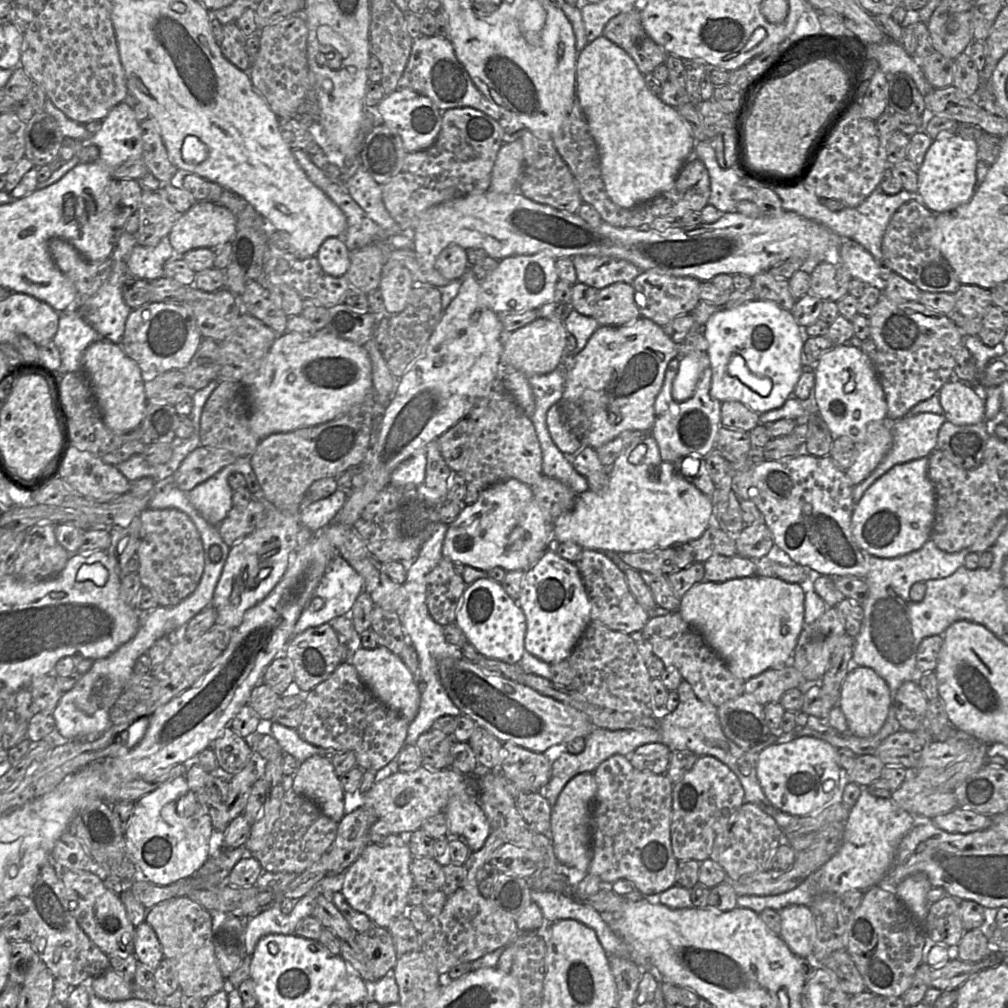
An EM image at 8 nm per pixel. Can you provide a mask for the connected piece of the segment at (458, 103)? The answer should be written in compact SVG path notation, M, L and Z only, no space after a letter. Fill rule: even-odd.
M421 36L412 42L411 54L402 77L398 82L399 88L412 89L427 96L440 111L450 108L471 107L477 109L496 121L502 115L482 95L472 82L469 74L459 62L449 39L437 36Z

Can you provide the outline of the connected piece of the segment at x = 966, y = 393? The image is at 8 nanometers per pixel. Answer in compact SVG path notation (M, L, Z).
M952 375L938 391L946 419L956 425L970 425L986 421L983 400L972 385Z

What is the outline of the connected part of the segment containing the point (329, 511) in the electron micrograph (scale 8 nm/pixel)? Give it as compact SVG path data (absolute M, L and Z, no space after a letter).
M336 490L329 497L305 504L299 513L302 526L313 534L319 533L335 519L347 498L348 496L344 492Z

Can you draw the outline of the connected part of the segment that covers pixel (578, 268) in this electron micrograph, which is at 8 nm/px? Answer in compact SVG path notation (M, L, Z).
M576 255L572 258L577 282L600 290L616 282L632 284L641 270L626 260L607 256Z

